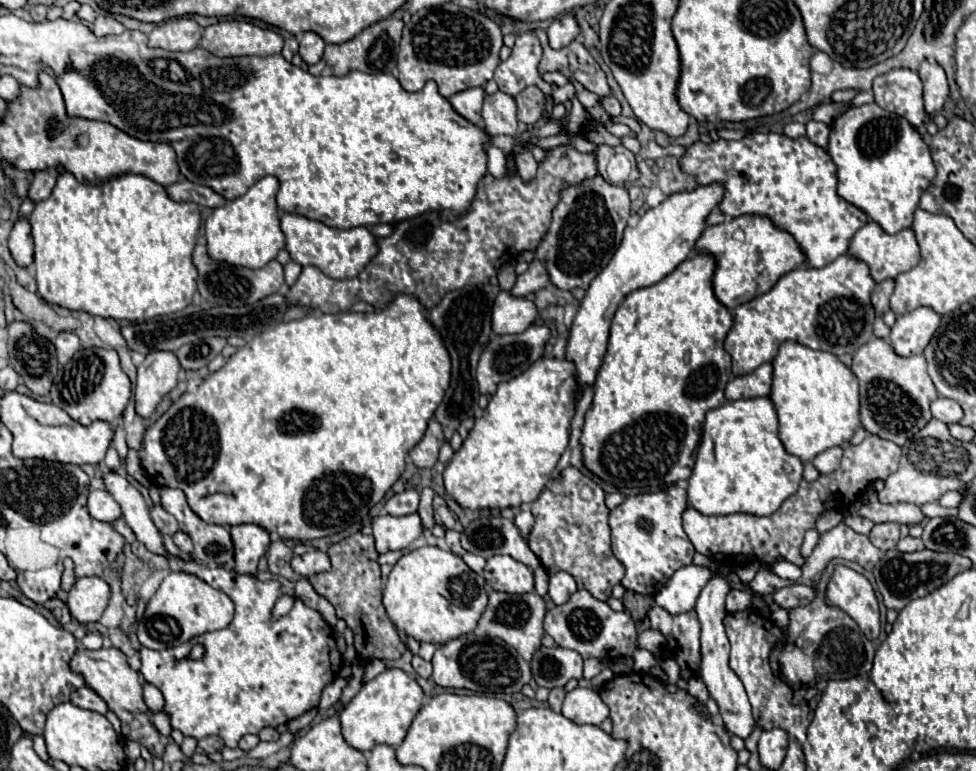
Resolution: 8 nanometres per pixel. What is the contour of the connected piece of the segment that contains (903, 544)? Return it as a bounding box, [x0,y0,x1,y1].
[898,538,924,552]

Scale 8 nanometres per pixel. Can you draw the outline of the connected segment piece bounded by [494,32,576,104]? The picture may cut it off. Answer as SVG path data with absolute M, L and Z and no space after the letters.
M534 32L520 34L516 38L510 58L502 62L494 72L498 88L508 96L518 96L526 86L536 84L544 94L550 94L554 98L554 104L572 100L576 92L572 84L552 89L549 83L540 78L538 74L540 58L542 58L542 48L538 36Z

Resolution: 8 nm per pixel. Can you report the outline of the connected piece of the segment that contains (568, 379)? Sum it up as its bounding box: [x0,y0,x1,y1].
[446,358,576,510]

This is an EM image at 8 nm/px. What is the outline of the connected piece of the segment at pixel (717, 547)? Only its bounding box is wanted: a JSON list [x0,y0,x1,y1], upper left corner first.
[684,434,900,566]

